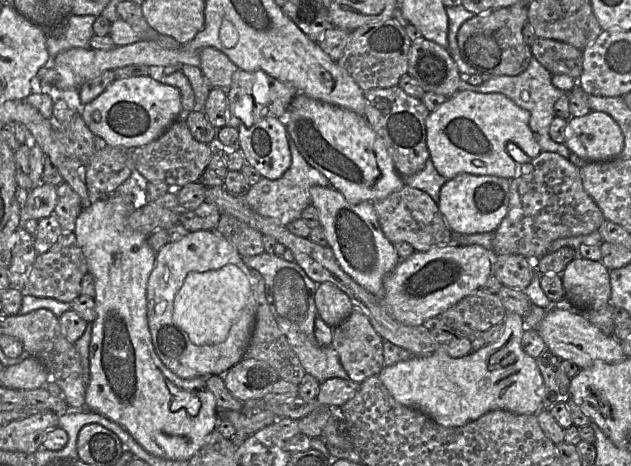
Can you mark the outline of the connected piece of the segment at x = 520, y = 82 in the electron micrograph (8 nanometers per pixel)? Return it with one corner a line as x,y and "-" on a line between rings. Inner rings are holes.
532,57
527,69
519,75
491,76
491,78
486,80
484,83
475,86
480,88
480,92
485,91
485,93
504,94
514,101
518,106
529,111
531,114
530,128
535,134
537,142
542,151
558,153
580,168
586,164
587,161
581,159
575,153
572,153
564,143
557,143
553,141
549,135
550,124
553,118
556,116
554,112
554,104
562,95
568,95
569,93
555,87
551,82
551,78
552,74
550,71

